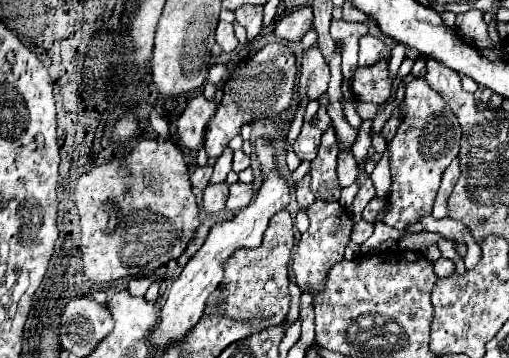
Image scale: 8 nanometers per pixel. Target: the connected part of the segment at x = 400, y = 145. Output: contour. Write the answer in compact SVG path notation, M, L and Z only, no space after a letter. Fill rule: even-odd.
M418 77L406 85L404 105L408 107L408 113L390 141L392 189L388 195L388 213L382 217L382 223L396 229L406 229L412 223L418 223L424 215L432 213L432 203L440 187L442 173L452 159L458 157L462 135L458 117L450 111L438 91L424 81L424 77Z

